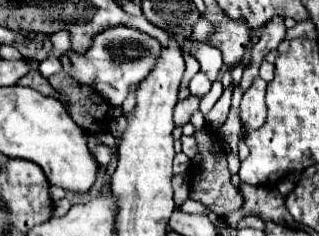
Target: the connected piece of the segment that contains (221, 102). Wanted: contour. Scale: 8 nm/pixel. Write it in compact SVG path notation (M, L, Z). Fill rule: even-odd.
M234 86L227 87L213 108L205 115L205 120L216 128L220 128L226 121L231 107Z

